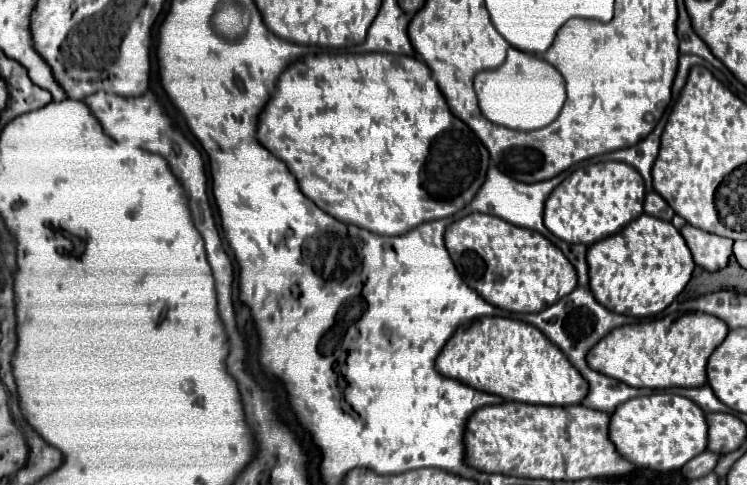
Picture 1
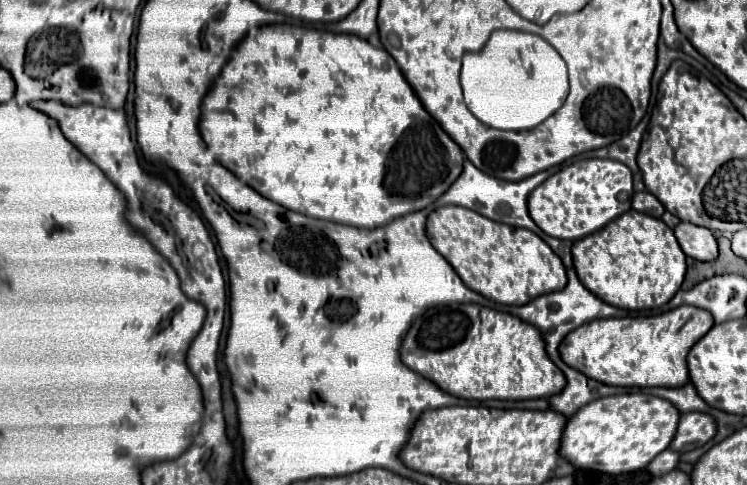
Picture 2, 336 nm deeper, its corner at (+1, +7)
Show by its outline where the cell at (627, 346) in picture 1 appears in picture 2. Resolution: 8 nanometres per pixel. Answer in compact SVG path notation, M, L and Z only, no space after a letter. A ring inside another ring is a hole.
M681 305L661 315L595 319L571 331L559 351L561 359L587 377L621 387L679 387L689 383L687 353L715 325L711 313Z

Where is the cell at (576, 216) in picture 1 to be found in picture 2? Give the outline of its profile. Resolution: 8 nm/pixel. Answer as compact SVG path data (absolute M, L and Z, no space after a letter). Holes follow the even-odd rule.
M581 159L551 175L529 195L529 215L543 233L577 241L599 231L621 213L627 213L631 197L633 175L627 165L611 159Z

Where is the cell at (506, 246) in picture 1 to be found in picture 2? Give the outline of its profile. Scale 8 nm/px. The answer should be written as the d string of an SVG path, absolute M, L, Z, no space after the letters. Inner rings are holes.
M439 207L427 217L427 237L431 245L453 265L463 283L483 297L505 303L525 305L527 301L559 291L567 285L565 267L551 247L533 231L495 223L467 207Z

